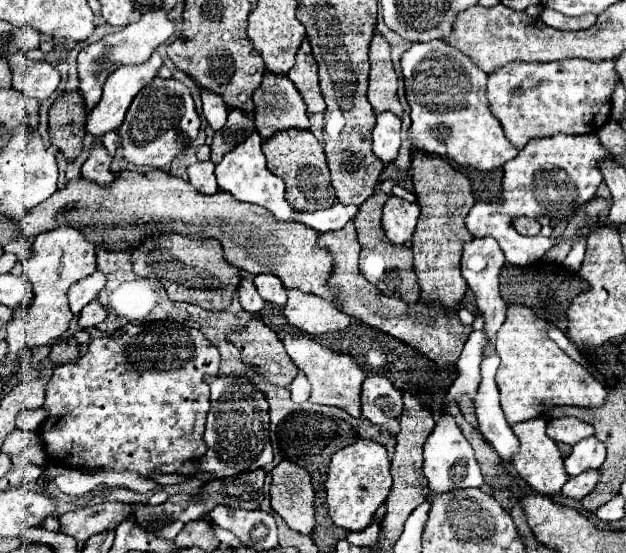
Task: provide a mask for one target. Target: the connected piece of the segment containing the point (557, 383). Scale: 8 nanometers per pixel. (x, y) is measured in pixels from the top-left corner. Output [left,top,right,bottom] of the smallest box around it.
[496,303,605,423]

